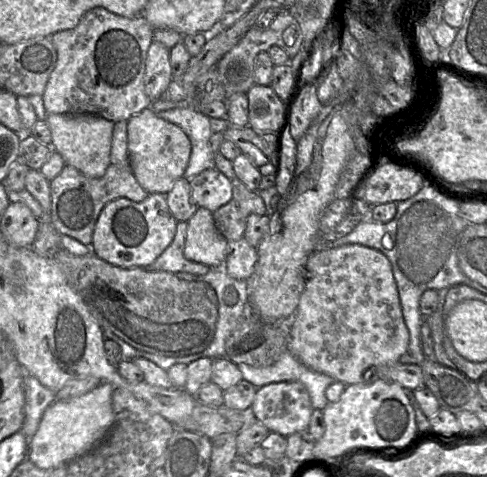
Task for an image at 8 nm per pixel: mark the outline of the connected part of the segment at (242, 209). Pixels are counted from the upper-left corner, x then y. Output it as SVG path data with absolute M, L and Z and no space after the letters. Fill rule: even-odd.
M233 178L232 198L213 213L215 225L228 241L244 235L249 215L266 215L266 206L257 191L249 190L238 178Z

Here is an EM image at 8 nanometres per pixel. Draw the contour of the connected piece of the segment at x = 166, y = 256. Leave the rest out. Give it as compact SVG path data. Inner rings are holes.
M177 222L175 237L171 244L154 263L142 268L171 273L187 272L194 275L205 275L208 273L211 270L209 266L188 260L184 255L187 228L187 222Z

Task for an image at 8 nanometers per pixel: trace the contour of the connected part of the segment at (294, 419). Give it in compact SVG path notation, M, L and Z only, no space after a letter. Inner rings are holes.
M300 382L272 383L258 388L251 406L251 414L256 421L270 432L285 438L297 432L308 431L313 410L308 391Z

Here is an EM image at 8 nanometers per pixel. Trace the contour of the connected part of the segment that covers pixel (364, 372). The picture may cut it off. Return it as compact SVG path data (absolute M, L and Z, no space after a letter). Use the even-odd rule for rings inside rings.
M348 244L313 251L305 266L305 288L298 307L287 326L287 350L303 365L345 385L386 378L389 366L406 351L409 332L400 306L397 285L388 258L378 250Z

